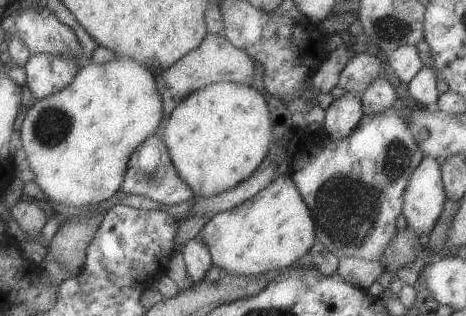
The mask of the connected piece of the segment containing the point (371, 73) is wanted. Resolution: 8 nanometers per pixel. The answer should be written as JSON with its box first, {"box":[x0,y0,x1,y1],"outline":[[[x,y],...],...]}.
{"box":[339,54,384,97],"outline":[[[355,54],[341,71],[339,87],[361,97],[367,88],[384,73],[383,63],[376,55]]]}

